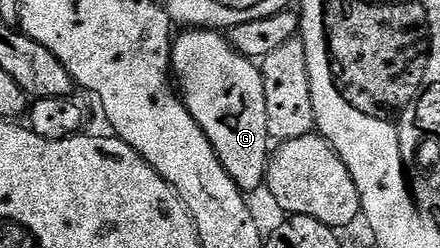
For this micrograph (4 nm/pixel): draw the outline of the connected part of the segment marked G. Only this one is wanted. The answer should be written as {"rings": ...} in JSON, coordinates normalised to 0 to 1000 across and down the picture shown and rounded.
{"rings":[[[423,121],[411,137],[416,145],[407,161],[402,149],[386,198],[386,266],[402,367],[436,476],[445,476],[455,524],[464,524],[473,573],[482,573],[482,605],[491,605],[491,637],[500,637],[527,734],[536,734],[536,750],[552,782],[568,778],[600,742],[605,669],[614,657],[618,625],[595,278],[580,246],[534,210],[520,157],[502,125]]]}

